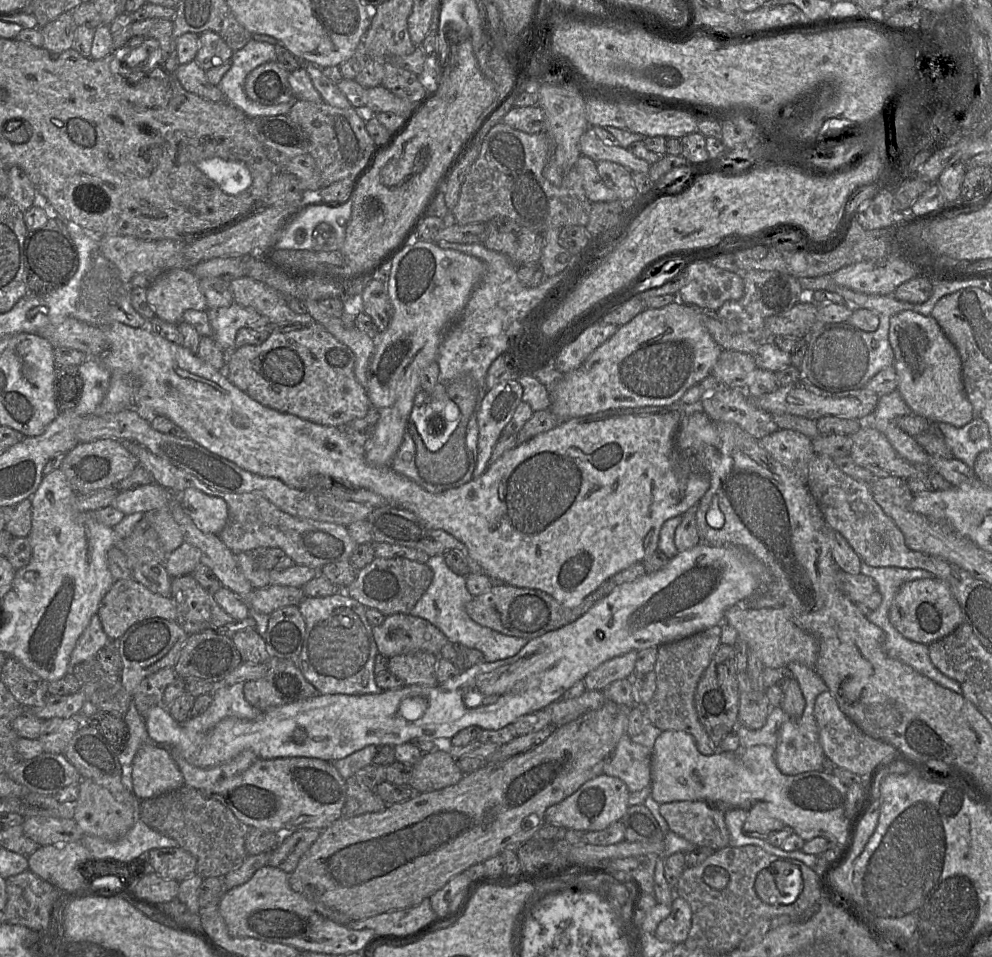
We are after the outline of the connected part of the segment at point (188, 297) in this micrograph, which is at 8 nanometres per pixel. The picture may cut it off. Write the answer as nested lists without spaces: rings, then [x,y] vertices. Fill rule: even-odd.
[[[171,269],[147,288],[147,302],[155,317],[179,324],[187,310],[207,311],[207,300],[200,291],[200,280],[190,269]]]

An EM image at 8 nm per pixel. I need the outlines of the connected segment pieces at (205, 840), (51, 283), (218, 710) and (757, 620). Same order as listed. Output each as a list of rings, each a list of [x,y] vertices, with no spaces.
[[[187,785],[142,800],[140,818],[152,829],[176,840],[179,847],[195,856],[196,873],[203,879],[223,878],[239,867],[247,856],[245,841],[250,827],[241,822],[224,804]]]
[[[49,219],[45,226],[27,232],[25,243],[26,285],[29,293],[48,295],[66,285],[79,266],[78,251],[63,219]]]
[[[244,683],[217,685],[212,693],[212,702],[207,710],[197,717],[190,717],[181,724],[186,729],[197,733],[206,733],[225,718],[256,720],[261,713],[259,709],[246,700]]]
[[[737,604],[724,613],[724,621],[735,628],[738,637],[747,643],[748,648],[761,661],[765,668],[787,667],[792,662],[815,669],[818,643],[809,633],[800,629],[792,620],[791,614],[782,607],[754,609],[746,604]]]

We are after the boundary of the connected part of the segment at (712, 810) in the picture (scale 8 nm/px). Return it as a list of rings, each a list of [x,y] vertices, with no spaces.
[[[673,801],[659,805],[669,830],[695,846],[718,850],[729,846],[725,811],[706,801]]]

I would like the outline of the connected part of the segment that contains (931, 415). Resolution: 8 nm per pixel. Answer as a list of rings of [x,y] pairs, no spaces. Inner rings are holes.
[[[909,310],[895,314],[890,318],[889,342],[895,356],[897,390],[912,410],[912,415],[922,416],[931,422],[948,423],[955,427],[963,427],[974,418],[973,406],[964,389],[960,355],[934,318]]]

